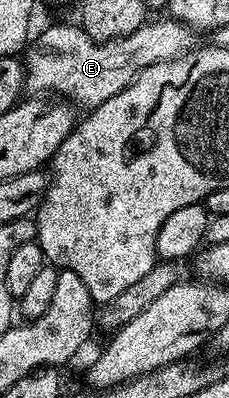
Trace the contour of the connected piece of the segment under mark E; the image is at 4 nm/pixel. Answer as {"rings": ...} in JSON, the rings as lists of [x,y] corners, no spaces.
{"rings":[[[154,20],[145,22],[138,30],[134,30],[134,34],[101,44],[90,38],[90,34],[86,34],[79,23],[50,25],[37,40],[35,37],[27,45],[27,91],[32,94],[55,94],[75,102],[81,109],[91,110],[106,102],[106,98],[114,98],[114,94],[130,86],[137,74],[146,70],[146,66],[160,60],[171,60],[197,47],[197,33],[181,20]]]}

